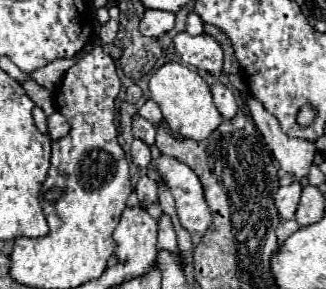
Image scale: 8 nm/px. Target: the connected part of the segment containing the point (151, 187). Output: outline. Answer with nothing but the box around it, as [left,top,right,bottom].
[136,176,158,208]

